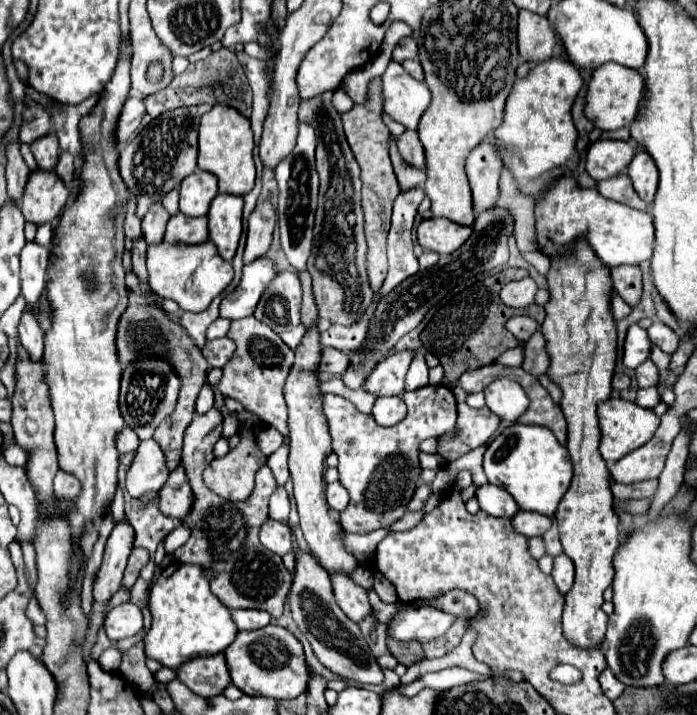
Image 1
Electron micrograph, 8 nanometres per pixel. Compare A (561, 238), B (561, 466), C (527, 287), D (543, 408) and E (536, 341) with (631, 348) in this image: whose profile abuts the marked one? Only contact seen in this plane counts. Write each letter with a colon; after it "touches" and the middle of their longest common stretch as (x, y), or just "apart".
A: apart
B: apart
C: apart
D: apart
E: apart

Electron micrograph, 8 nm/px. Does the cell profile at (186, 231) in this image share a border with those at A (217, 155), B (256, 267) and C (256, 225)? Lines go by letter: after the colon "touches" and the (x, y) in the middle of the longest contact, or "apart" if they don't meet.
A: apart
B: apart
C: apart

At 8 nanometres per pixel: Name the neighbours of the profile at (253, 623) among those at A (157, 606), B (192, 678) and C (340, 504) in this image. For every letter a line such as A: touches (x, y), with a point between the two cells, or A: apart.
A: touches (233, 621)
B: apart
C: apart

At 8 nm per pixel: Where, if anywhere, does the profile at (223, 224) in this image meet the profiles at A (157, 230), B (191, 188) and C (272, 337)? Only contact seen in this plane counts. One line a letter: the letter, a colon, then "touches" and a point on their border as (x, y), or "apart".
A: apart
B: touches (210, 204)
C: apart

